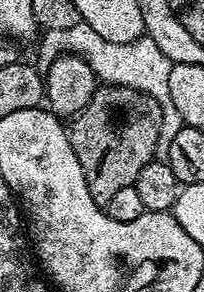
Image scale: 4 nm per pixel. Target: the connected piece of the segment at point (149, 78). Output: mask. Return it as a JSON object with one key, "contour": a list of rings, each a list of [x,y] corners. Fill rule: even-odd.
{"contour":[[[82,23],[65,27],[65,31],[49,29],[42,36],[39,61],[37,60],[40,70],[46,71],[64,53],[74,53],[75,56],[85,59],[85,63],[89,63],[89,67],[100,82],[136,89],[157,101],[161,107],[161,127],[155,160],[166,161],[173,138],[177,135],[177,131],[183,129],[184,124],[181,115],[177,115],[177,107],[173,107],[173,98],[169,96],[169,71],[173,62],[163,54],[161,47],[157,47],[157,43],[153,43],[153,39],[146,35],[137,38],[133,43],[109,43],[109,39],[101,39],[101,35],[93,31],[93,27]]]}

